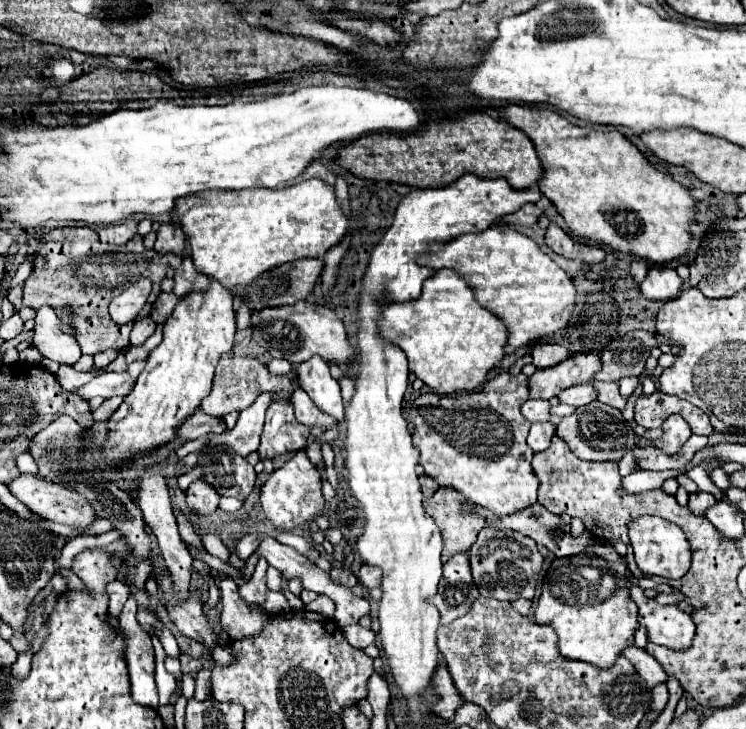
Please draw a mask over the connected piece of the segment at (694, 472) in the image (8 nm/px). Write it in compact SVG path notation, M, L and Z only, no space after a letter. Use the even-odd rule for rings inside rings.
M702 465L694 466L687 475L697 484L700 491L712 493L716 501L722 500L722 493L718 487L711 481L707 470Z

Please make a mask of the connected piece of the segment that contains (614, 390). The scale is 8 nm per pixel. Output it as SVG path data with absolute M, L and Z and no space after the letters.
M594 381L592 385L596 385L596 391L598 391L598 401L610 405L610 407L616 407L620 411L626 409L626 403L628 399L620 395L618 391L618 383L602 383L602 381Z

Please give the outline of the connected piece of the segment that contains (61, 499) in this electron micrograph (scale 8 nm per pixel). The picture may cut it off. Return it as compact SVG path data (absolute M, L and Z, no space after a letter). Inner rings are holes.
M20 475L12 487L8 485L8 489L12 491L12 495L16 495L30 511L38 513L42 519L50 519L50 521L56 521L56 523L62 523L62 525L70 525L74 527L78 533L76 535L84 535L92 523L98 519L90 501L76 493L76 491L70 491L62 485L56 485L56 483L48 483L48 481L42 481L42 479L36 479L32 475Z

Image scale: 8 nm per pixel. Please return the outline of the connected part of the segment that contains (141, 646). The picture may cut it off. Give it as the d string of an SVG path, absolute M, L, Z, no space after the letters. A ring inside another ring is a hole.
M128 597L122 613L120 613L120 631L126 635L126 661L130 669L132 683L132 699L140 705L158 709L158 689L154 683L156 659L150 635L146 635L136 621L136 599Z

